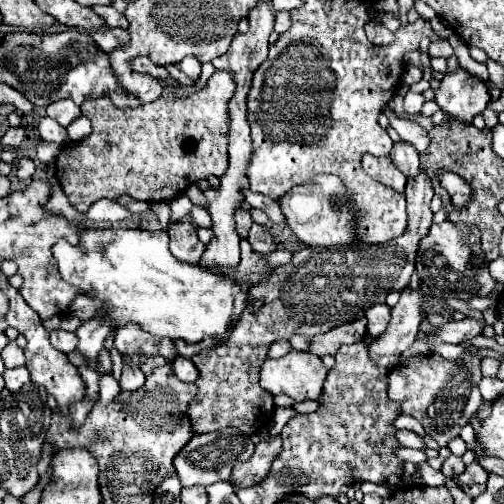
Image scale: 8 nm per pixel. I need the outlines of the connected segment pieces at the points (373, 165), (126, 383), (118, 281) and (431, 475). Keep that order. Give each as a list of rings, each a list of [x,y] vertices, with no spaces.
[[[365,155],[363,157],[363,171],[373,177],[375,181],[403,193],[405,191],[405,175],[391,163],[389,157],[375,157],[375,155]]]
[[[123,365],[119,381],[122,391],[135,391],[143,387],[146,380],[145,374],[139,367],[127,367]]]
[[[87,229],[81,235],[81,243],[77,247],[67,241],[59,241],[53,247],[53,255],[59,263],[59,271],[63,279],[83,291],[83,295],[101,299],[105,303],[105,311],[111,319],[117,321],[115,327],[125,327],[127,323],[135,323],[143,327],[143,331],[167,339],[183,339],[187,343],[199,343],[203,339],[219,339],[227,333],[229,325],[237,321],[243,311],[253,305],[253,309],[263,307],[263,299],[251,299],[249,291],[243,291],[241,285],[233,279],[213,275],[199,265],[179,263],[169,251],[169,235],[167,231],[141,231],[141,229]]]
[[[427,463],[419,465],[419,473],[421,473],[421,477],[423,477],[427,487],[441,487],[441,485],[445,485],[445,475],[441,471],[431,469]]]

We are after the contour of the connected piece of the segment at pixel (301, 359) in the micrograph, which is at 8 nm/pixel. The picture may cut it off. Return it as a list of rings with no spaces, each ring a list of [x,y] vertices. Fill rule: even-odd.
[[[293,349],[281,359],[267,359],[263,363],[261,387],[271,395],[285,393],[293,401],[319,399],[327,371],[319,357]]]

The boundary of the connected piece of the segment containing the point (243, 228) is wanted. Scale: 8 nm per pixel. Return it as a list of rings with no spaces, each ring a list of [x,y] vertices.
[[[237,211],[235,213],[235,221],[237,221],[237,235],[241,239],[247,239],[247,233],[249,233],[249,229],[253,225],[253,219],[251,219],[249,211]]]

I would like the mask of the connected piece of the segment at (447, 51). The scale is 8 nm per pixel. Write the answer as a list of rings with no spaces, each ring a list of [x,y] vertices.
[[[443,39],[443,43],[431,43],[429,47],[429,57],[443,57],[443,59],[449,59],[453,55],[453,49],[449,45],[447,39]]]

